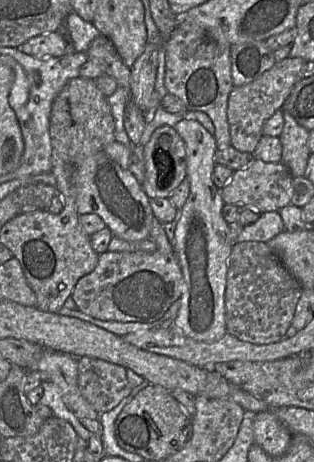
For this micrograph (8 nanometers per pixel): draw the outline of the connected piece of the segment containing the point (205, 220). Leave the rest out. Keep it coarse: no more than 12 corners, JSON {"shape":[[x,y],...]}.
{"shape":[[196,119],[186,146],[189,195],[173,249],[183,289],[173,322],[185,336],[226,334],[232,245],[212,180],[217,143]]}

